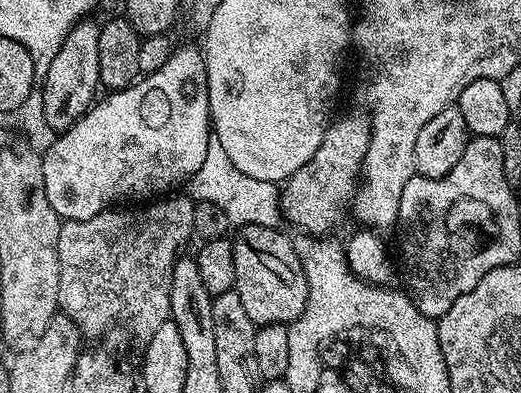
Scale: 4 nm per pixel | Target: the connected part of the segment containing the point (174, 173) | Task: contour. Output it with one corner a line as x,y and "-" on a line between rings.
176,46
171,52
169,61
165,61
165,65
161,69
157,69
157,73
143,75
131,86
112,90
102,99
103,96
69,130
56,134
55,140
51,143
51,148
47,152
45,150
42,152
45,197
49,197
49,205
53,205
53,209
59,214
60,220
85,221
89,217
97,217
97,213
108,210
112,205
122,204
124,201
147,201
152,197
162,196
168,189
178,188
175,187
178,183
186,184
205,162
207,145
213,138
213,128
211,125
211,110
209,109
209,93
207,92
207,63
203,60
202,50
198,46

